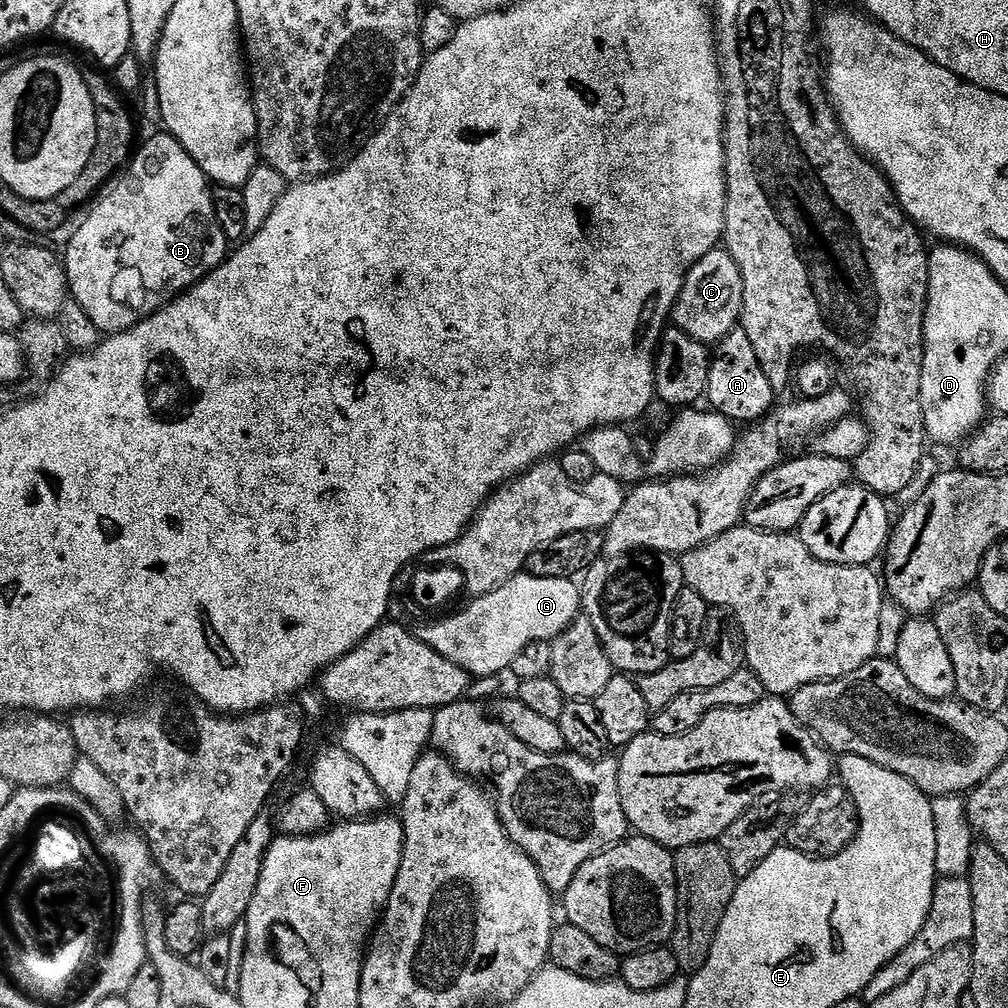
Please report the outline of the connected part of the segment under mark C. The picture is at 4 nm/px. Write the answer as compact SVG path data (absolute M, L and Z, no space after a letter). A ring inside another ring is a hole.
M714 250L706 254L688 271L684 280L682 308L684 304L685 336L692 337L697 344L719 345L731 335L741 323L744 314L744 278L740 274L737 257L727 250Z

